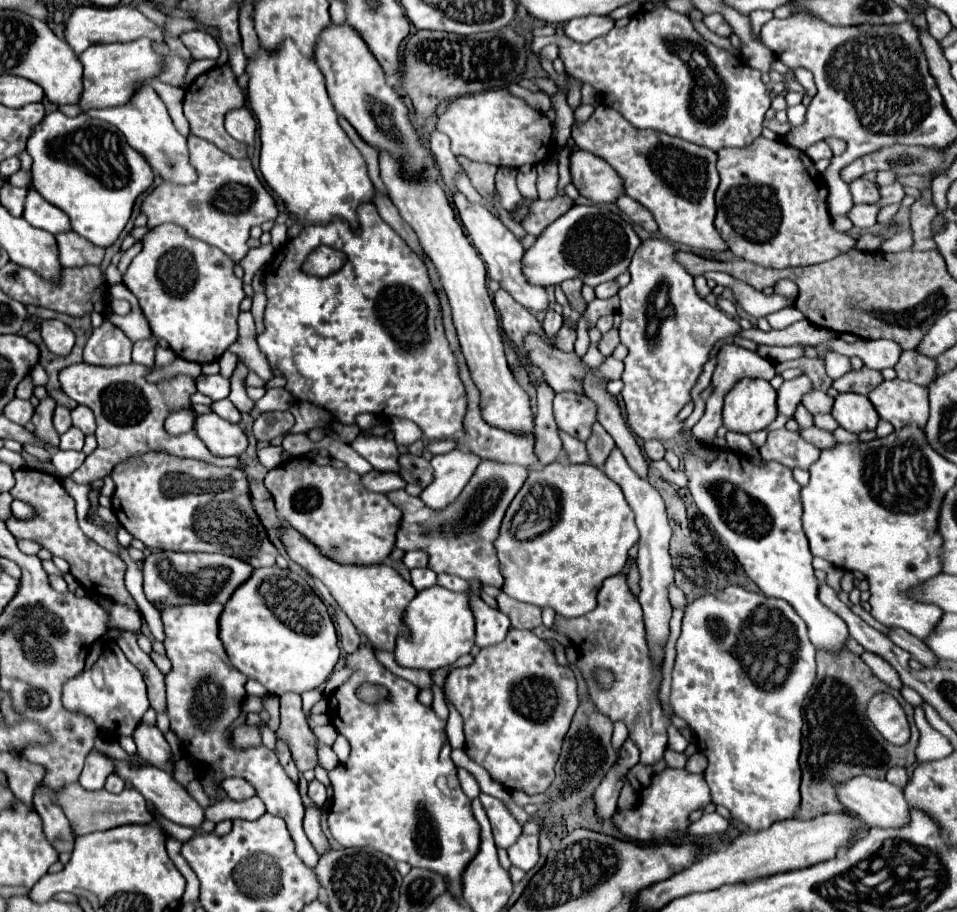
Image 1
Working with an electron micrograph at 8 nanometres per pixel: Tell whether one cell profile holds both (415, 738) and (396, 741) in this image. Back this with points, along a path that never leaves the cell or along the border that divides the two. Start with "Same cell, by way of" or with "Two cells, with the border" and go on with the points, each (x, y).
Same cell, by way of (405, 738)

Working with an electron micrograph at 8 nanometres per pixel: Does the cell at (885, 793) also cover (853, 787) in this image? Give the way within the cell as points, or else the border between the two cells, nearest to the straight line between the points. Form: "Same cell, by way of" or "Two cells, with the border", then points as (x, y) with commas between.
Same cell, by way of (854, 788)

